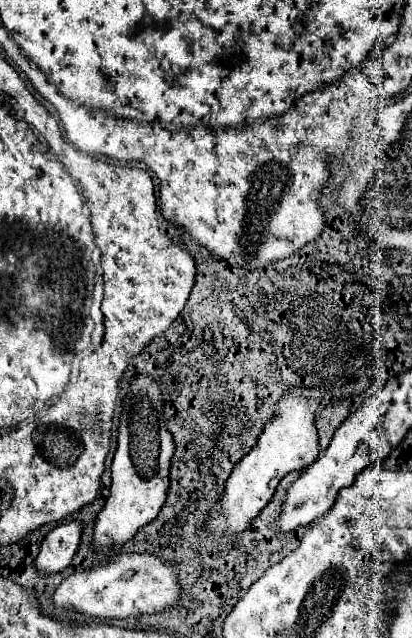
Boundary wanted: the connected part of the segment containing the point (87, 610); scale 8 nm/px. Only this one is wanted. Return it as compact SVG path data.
M122 553L118 557L112 557L108 565L92 567L88 571L70 575L52 593L52 601L58 609L70 607L86 617L102 617L102 619L124 619L124 617L138 617L142 613L160 613L172 607L178 599L180 599L180 585L176 581L174 569L148 553L144 555Z

